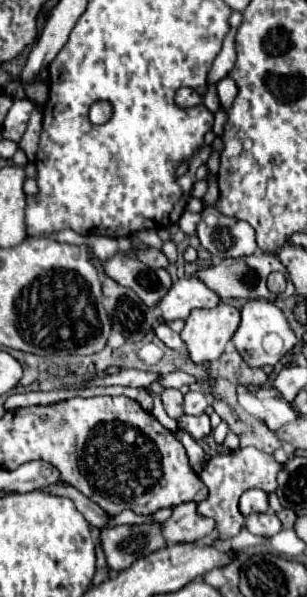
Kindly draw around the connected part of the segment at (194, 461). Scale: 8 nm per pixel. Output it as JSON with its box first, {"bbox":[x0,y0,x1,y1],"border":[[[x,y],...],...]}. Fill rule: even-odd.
{"bbox":[175,429,206,473],"border":[[[179,429],[175,433],[175,436],[182,445],[184,445],[190,467],[192,467],[196,473],[200,473],[200,471],[202,471],[202,465],[204,465],[204,461],[206,461],[206,455],[204,455],[202,447],[184,430]]]}

